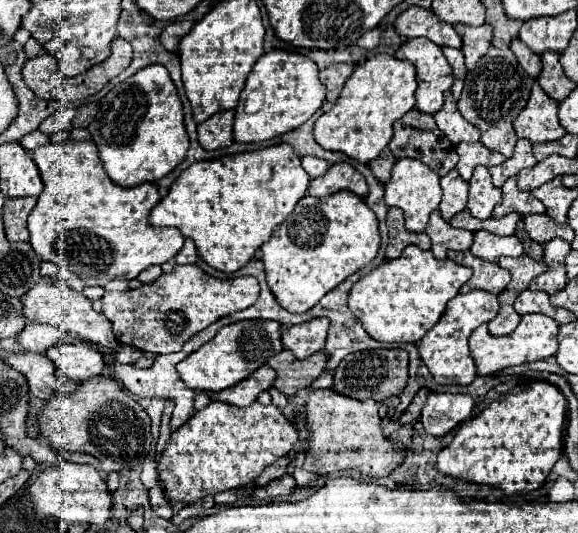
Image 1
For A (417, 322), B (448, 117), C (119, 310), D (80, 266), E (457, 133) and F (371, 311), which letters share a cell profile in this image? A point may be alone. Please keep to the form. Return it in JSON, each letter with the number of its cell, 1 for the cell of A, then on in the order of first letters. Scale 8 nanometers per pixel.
{"A":1,"B":2,"C":3,"D":4,"E":2,"F":1}

